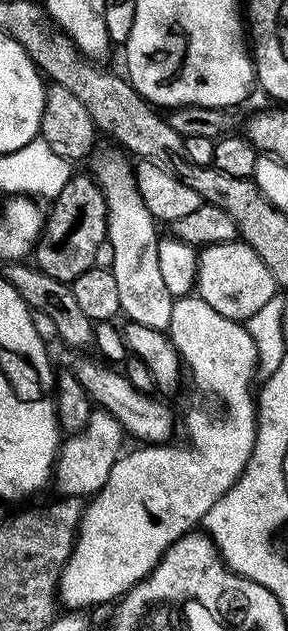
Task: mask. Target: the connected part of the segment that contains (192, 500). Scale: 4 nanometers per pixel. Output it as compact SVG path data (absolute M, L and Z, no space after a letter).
M192 293L175 299L175 304L173 305L173 317L171 318L171 325L169 328L169 338L173 346L176 347L177 350L179 350L179 358L183 360L183 366L189 372L189 379L192 379L192 381L195 382L196 389L199 390L203 395L212 395L212 397L215 398L216 401L219 402L220 405L223 406L227 411L210 411L210 409L207 407L193 408L192 411L187 415L187 435L189 438L191 438L191 447L175 447L176 445L143 445L140 446L140 451L135 451L132 453L132 455L124 454L119 458L119 460L115 462L113 473L109 473L109 481L105 481L103 488L101 488L98 493L95 494L94 497L90 500L90 502L88 502L86 506L84 506L83 519L79 523L79 536L75 538L75 548L71 550L69 561L65 565L65 569L63 570L61 577L59 578L59 593L57 599L58 602L62 604L62 606L64 603L64 608L87 609L85 607L95 607L98 605L98 603L109 602L110 599L112 599L112 601L118 600L120 597L126 595L127 592L131 590L131 588L136 587L141 582L141 580L143 580L143 578L157 566L160 557L163 556L163 554L171 547L173 543L177 542L182 535L188 534L188 532L190 532L192 529L198 528L200 524L202 524L203 518L209 513L209 509L213 509L213 505L216 503L216 501L218 501L220 497L222 497L222 495L226 493L227 490L229 490L232 485L235 484L235 482L241 477L241 473L245 469L245 465L247 464L249 457L253 453L253 445L255 444L255 404L257 402L257 399L253 394L253 387L251 391L251 382L256 382L259 362L257 361L257 345L253 343L253 337L249 337L246 326L244 326L242 322L230 319L229 317L221 317L221 313L217 313L217 309L213 309L211 306L209 306L209 304L204 301L204 299L200 299L198 294Z

